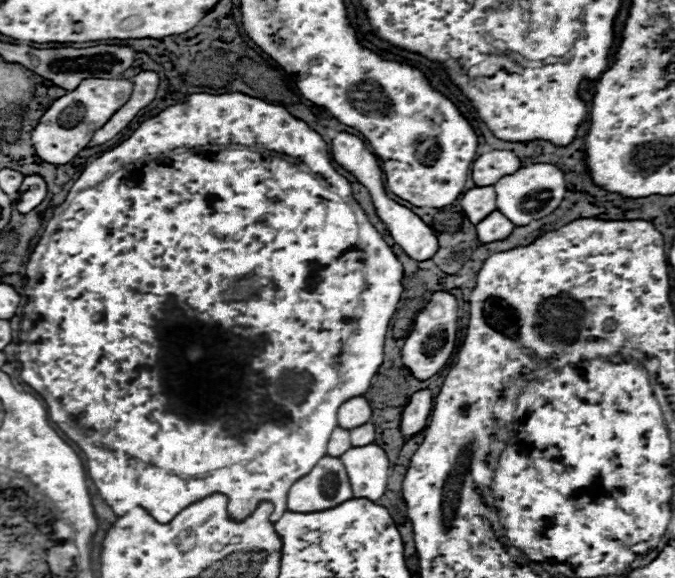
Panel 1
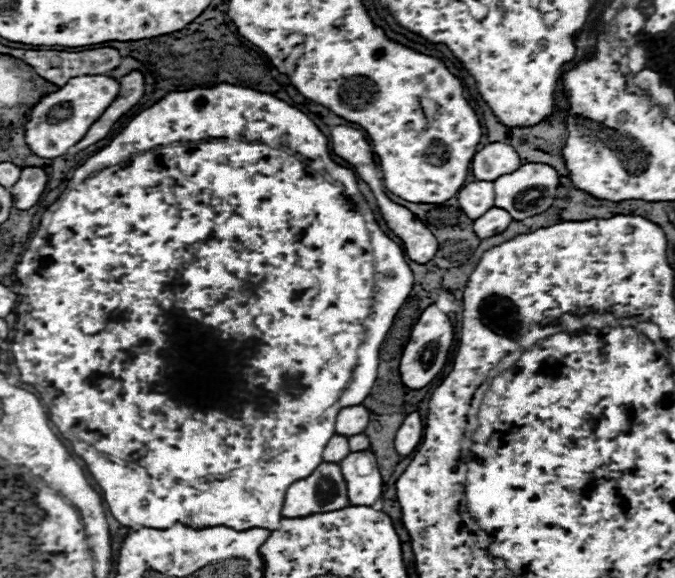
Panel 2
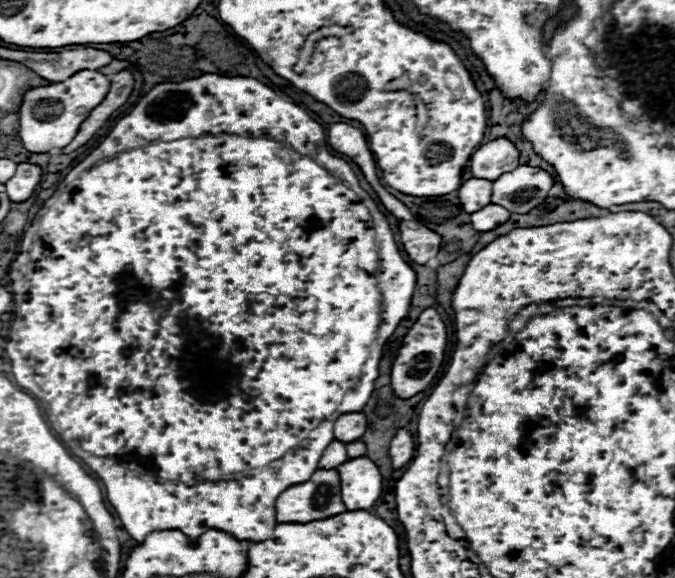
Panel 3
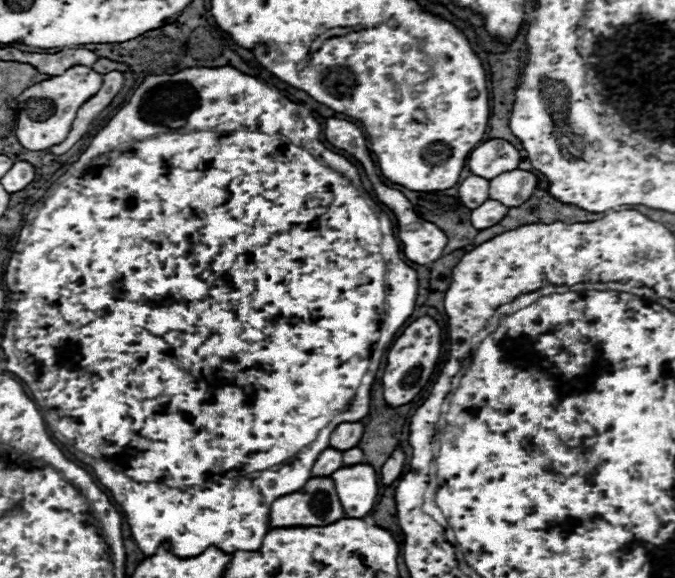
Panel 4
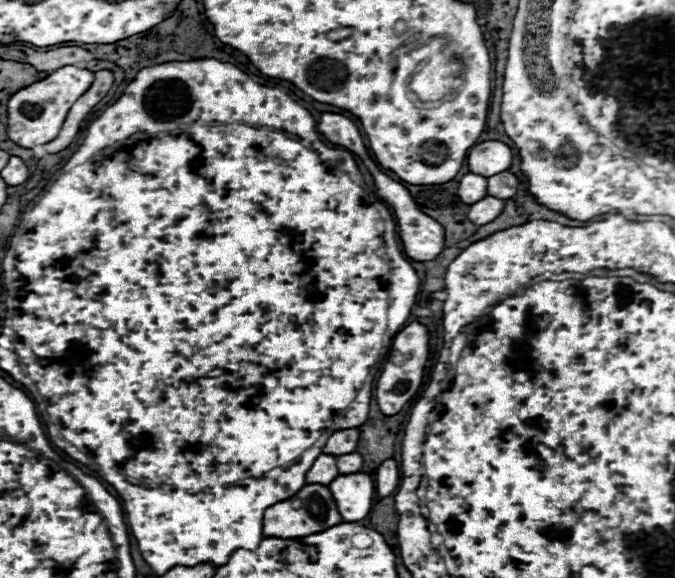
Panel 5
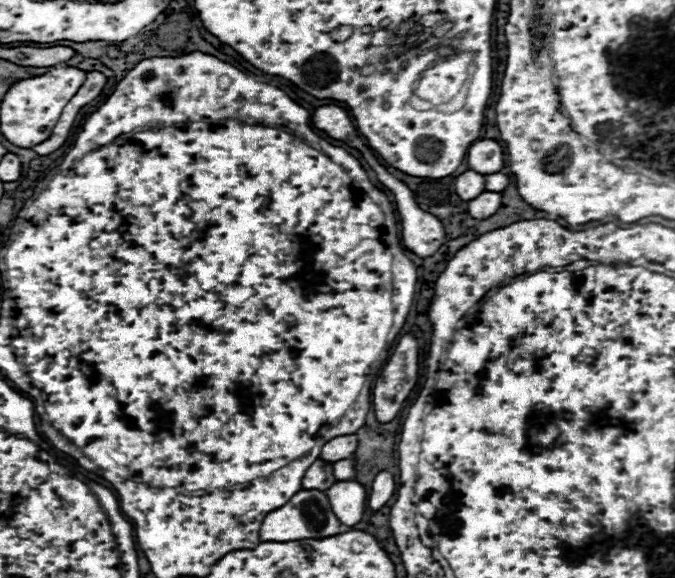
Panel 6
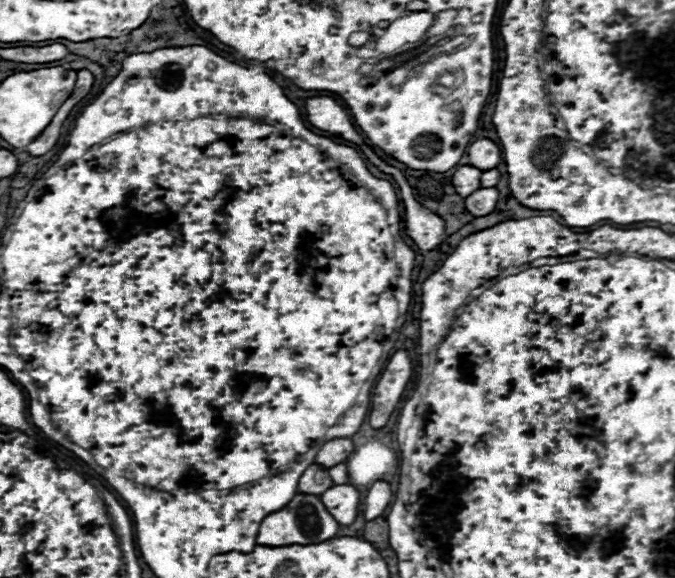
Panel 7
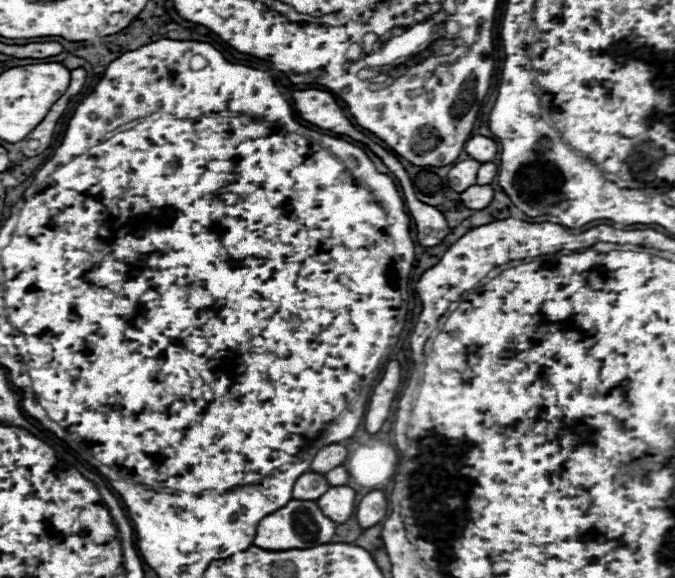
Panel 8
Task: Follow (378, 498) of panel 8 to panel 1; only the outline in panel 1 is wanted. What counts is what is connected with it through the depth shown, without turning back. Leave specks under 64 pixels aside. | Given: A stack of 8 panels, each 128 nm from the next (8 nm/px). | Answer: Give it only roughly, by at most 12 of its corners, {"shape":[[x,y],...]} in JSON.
{"shape":[[430,390],[412,394],[402,414],[404,442],[426,428],[432,410]]}

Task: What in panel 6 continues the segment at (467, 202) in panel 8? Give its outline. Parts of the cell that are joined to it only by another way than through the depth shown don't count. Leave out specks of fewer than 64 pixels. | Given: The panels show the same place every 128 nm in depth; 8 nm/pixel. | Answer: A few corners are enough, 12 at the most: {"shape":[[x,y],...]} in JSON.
{"shape":[[484,190],[468,200],[468,214],[486,220],[502,204],[500,192]]}

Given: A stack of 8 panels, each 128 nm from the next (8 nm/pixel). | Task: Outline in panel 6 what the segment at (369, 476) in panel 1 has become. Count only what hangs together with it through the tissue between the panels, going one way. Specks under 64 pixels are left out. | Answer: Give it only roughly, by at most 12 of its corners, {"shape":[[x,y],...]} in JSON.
{"shape":[[336,482],[326,490],[332,512],[354,526],[366,508],[360,482]]}

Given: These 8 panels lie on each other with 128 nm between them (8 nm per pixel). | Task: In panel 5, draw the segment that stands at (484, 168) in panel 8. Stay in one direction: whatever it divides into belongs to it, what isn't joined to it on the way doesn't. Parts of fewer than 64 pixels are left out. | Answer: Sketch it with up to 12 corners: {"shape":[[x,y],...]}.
{"shape":[[512,172],[488,178],[488,194],[508,200],[516,194]]}

